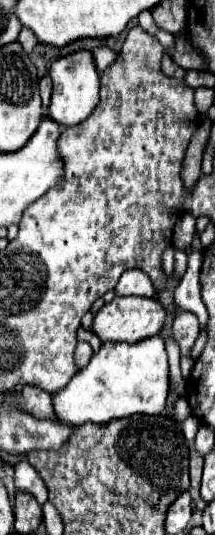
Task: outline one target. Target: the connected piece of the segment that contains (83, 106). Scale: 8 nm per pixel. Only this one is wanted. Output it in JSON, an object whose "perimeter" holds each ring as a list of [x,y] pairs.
{"perimeter":[[[81,49],[77,53],[71,53],[67,57],[61,57],[53,61],[49,75],[53,79],[53,95],[49,105],[49,117],[57,119],[61,125],[79,125],[83,119],[87,119],[97,107],[99,91],[101,91],[101,77],[93,59],[93,53],[87,49]]]}

